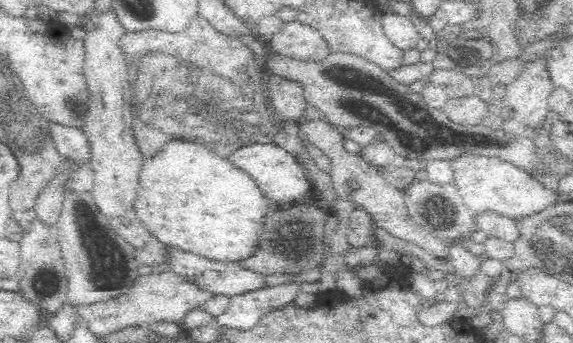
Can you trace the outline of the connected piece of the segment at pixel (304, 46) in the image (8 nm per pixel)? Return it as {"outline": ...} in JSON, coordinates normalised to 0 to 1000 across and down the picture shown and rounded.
{"outline":[[[522,61],[496,64],[489,90],[468,114],[468,125],[473,146],[485,152],[494,172],[506,166],[520,175],[558,181],[579,157],[572,120],[558,102],[558,93]]]}

